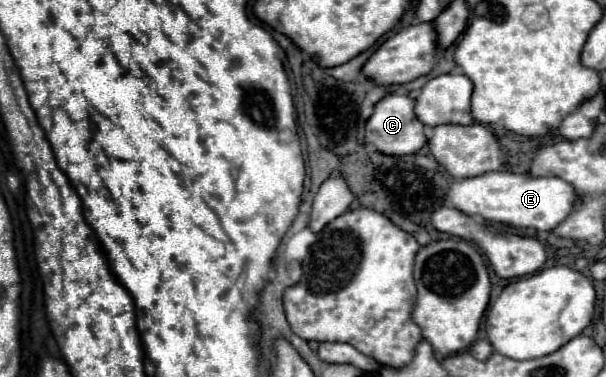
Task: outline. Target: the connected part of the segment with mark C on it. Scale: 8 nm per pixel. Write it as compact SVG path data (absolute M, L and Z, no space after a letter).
M402 94L384 96L374 106L374 112L366 122L366 142L374 144L378 152L390 154L390 156L416 154L426 144L426 136L424 136L424 124L418 122L414 114L414 100Z

